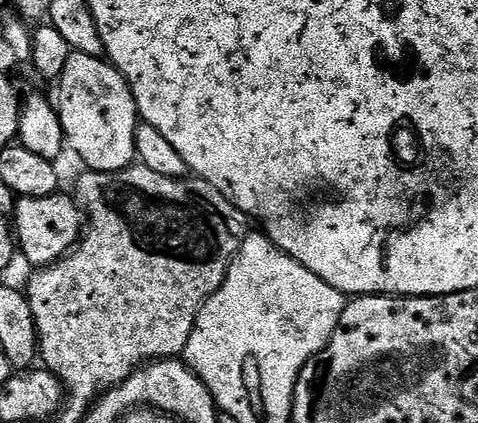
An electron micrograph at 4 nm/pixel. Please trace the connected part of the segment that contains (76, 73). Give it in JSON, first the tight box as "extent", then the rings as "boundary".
{"extent":[58,52,138,172],"boundary":[[[73,52],[71,56],[66,58],[66,66],[61,70],[58,83],[60,83],[60,104],[58,100],[58,111],[60,114],[60,125],[64,131],[64,139],[80,155],[80,160],[84,163],[85,169],[94,172],[121,172],[122,169],[129,167],[136,160],[136,147],[134,146],[134,134],[138,123],[138,113],[136,111],[136,99],[128,85],[128,79],[123,76],[117,68],[112,67],[107,59],[91,56],[90,54],[82,54],[81,52]]]}

